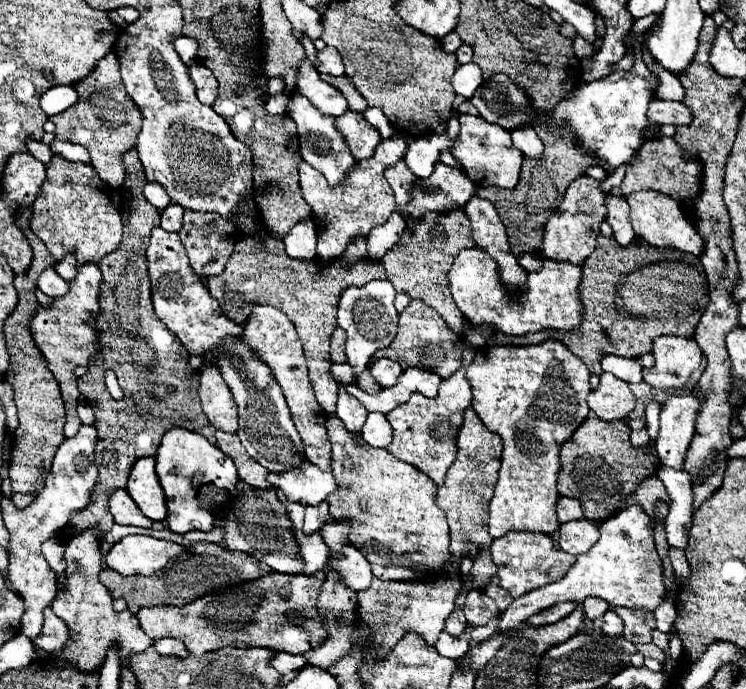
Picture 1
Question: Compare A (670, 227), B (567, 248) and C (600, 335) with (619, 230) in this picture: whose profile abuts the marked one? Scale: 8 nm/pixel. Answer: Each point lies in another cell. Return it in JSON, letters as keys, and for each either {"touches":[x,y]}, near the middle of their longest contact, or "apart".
{"A":{"touches":[629,217]},"B":{"touches":[605,206]},"C":{"touches":[622,244]}}

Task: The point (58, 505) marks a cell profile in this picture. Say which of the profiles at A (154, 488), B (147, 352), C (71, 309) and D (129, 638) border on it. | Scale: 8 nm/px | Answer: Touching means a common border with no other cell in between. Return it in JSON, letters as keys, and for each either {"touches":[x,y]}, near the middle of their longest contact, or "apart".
{"A":"apart","B":{"touches":[94,486]},"C":{"touches":[75,433]},"D":{"touches":[54,596]}}

